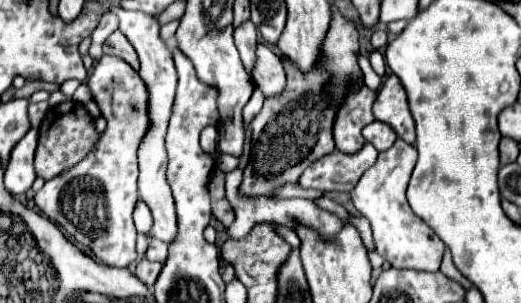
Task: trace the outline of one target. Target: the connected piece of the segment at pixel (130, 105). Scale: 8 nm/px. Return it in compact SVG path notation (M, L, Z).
M104 55L96 63L86 83L106 117L108 127L94 151L58 179L46 181L34 195L34 201L50 221L74 237L80 247L88 249L96 261L108 267L126 269L136 259L136 227L132 223L132 211L138 201L136 149L142 131L146 131L146 87L126 61L110 55Z

